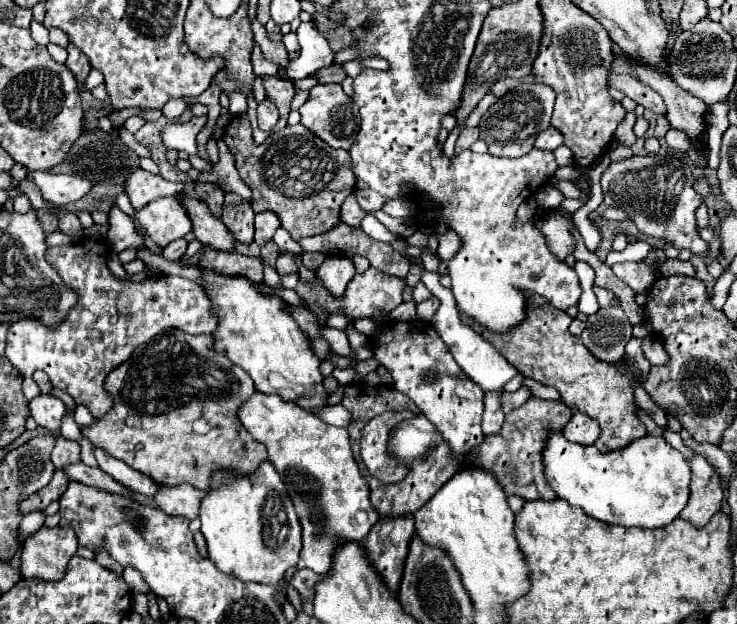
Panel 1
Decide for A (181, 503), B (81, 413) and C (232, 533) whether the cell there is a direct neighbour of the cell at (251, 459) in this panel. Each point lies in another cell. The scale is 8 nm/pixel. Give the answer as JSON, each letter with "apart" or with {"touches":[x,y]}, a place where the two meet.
{"A":{"touches":[184,483]},"B":{"touches":[90,425]},"C":{"touches":[233,473]}}

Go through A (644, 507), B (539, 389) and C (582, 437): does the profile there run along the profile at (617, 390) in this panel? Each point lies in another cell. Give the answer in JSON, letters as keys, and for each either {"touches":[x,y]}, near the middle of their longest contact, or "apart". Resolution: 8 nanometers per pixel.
{"A":{"touches":[619,448]},"B":{"touches":[548,386]},"C":{"touches":[594,420]}}

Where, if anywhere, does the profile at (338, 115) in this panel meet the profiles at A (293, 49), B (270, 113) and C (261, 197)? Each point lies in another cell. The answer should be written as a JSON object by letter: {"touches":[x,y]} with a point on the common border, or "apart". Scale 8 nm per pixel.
{"A":"apart","B":"apart","C":{"touches":[322,139]}}

